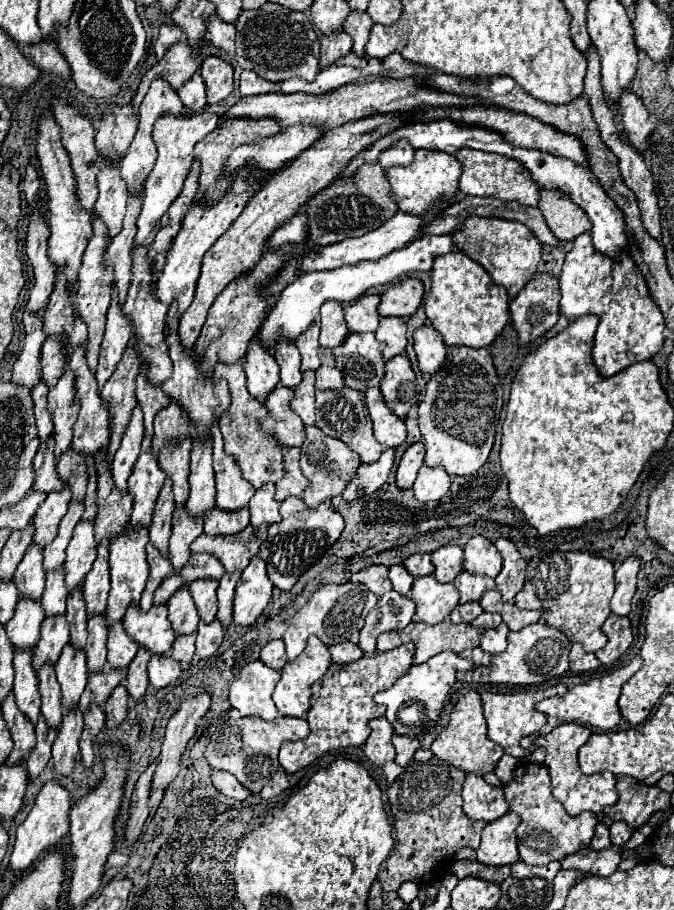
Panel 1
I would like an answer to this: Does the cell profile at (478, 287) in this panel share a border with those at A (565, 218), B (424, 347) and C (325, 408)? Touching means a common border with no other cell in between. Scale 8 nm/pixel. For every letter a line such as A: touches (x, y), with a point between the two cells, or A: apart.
A: apart
B: touches (438, 333)
C: apart

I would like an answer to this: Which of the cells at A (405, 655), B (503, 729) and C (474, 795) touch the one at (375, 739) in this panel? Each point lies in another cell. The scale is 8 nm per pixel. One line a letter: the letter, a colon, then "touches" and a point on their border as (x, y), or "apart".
A: touches (370, 726)
B: apart
C: apart

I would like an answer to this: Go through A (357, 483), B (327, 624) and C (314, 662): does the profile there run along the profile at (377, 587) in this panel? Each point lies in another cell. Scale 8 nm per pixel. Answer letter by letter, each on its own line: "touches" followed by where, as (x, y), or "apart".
A: apart
B: touches (364, 585)
C: apart

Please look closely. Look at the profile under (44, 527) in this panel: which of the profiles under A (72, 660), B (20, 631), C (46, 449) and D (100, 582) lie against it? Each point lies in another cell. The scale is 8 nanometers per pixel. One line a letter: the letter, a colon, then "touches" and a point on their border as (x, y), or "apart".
A: apart
B: apart
C: touches (55, 491)
D: apart

